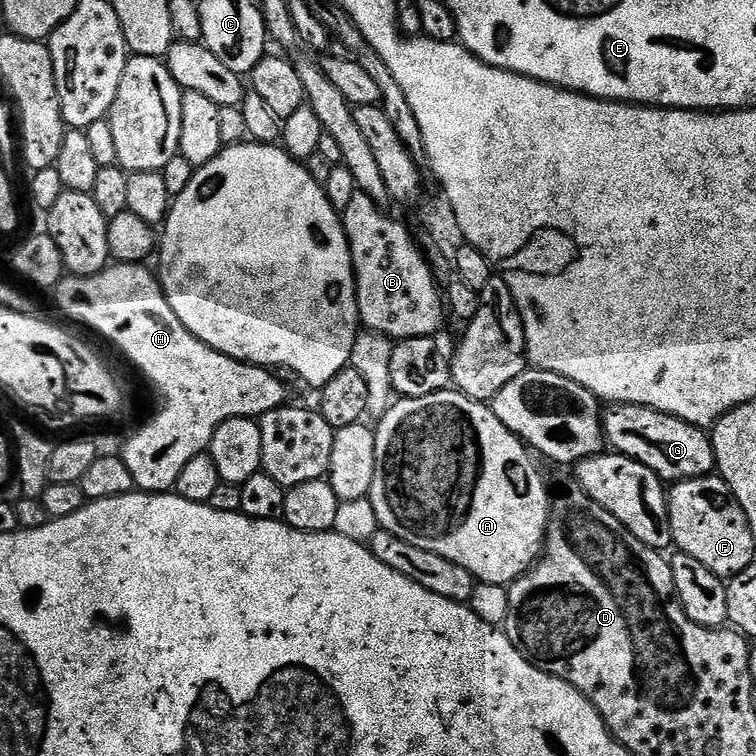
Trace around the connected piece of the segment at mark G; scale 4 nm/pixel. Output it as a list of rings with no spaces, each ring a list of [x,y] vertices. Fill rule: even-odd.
[[[614,404],[603,413],[604,437],[611,451],[642,462],[665,482],[694,480],[716,472],[712,437],[703,428],[695,428],[677,416],[637,404]]]

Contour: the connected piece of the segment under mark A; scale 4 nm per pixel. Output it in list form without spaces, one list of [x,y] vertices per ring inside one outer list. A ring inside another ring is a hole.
[[[445,390],[426,394],[422,398],[409,396],[397,399],[388,411],[379,417],[380,425],[375,425],[376,434],[376,469],[370,499],[374,512],[378,514],[381,528],[390,530],[390,534],[398,534],[402,542],[410,542],[410,546],[419,546],[421,550],[430,550],[430,554],[442,554],[450,562],[462,566],[462,570],[470,570],[481,584],[511,585],[512,581],[523,576],[533,564],[541,559],[546,548],[550,531],[550,517],[553,501],[548,500],[548,484],[536,465],[537,457],[533,455],[527,444],[518,439],[509,428],[493,414],[487,403],[471,400],[455,390]]]

